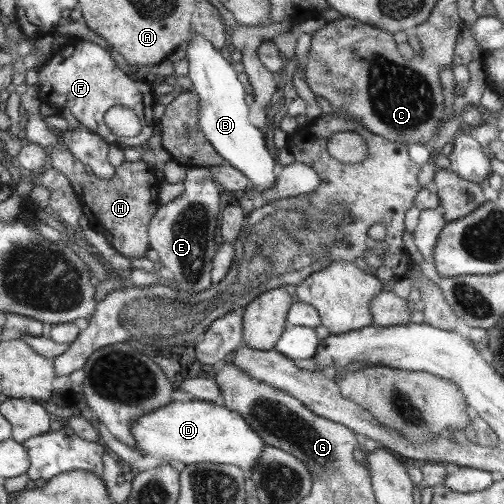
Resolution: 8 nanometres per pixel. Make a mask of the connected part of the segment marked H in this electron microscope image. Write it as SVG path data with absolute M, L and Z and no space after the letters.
M58 141L52 146L47 157L50 165L67 178L74 194L78 198L83 216L88 220L88 227L102 234L111 246L125 258L141 258L149 249L149 222L159 204L157 190L159 182L142 160L129 162L123 160L115 167L115 174L107 180L97 178L84 172L82 162L76 159L71 151Z

